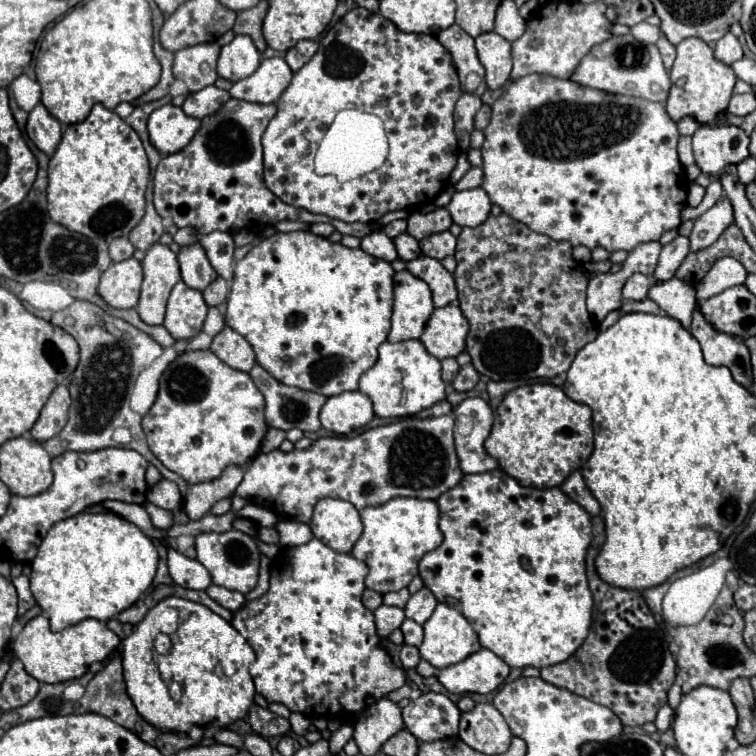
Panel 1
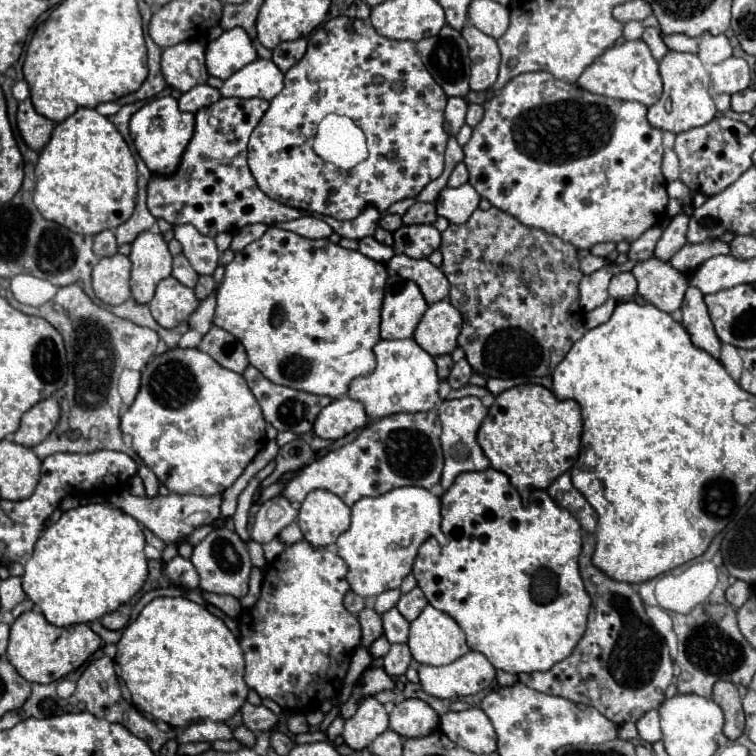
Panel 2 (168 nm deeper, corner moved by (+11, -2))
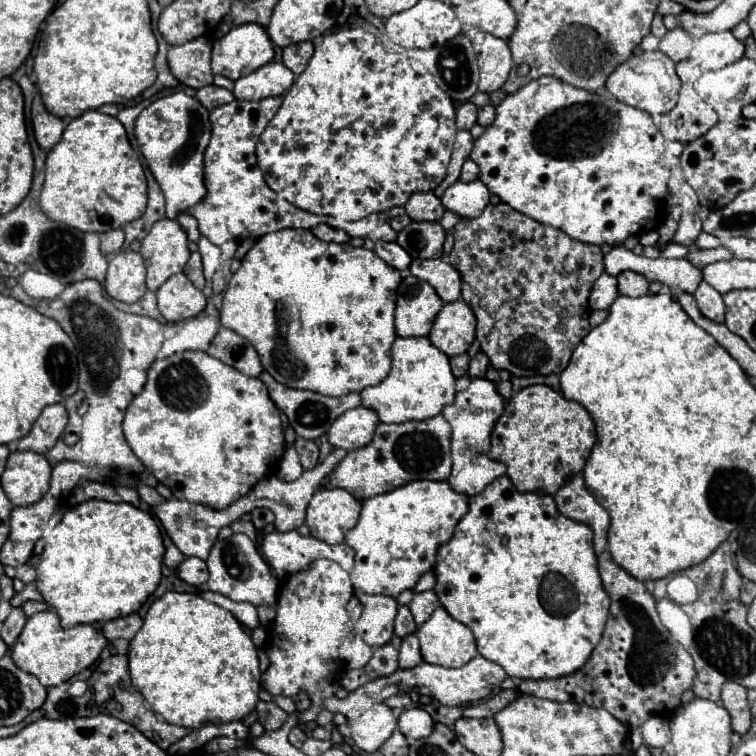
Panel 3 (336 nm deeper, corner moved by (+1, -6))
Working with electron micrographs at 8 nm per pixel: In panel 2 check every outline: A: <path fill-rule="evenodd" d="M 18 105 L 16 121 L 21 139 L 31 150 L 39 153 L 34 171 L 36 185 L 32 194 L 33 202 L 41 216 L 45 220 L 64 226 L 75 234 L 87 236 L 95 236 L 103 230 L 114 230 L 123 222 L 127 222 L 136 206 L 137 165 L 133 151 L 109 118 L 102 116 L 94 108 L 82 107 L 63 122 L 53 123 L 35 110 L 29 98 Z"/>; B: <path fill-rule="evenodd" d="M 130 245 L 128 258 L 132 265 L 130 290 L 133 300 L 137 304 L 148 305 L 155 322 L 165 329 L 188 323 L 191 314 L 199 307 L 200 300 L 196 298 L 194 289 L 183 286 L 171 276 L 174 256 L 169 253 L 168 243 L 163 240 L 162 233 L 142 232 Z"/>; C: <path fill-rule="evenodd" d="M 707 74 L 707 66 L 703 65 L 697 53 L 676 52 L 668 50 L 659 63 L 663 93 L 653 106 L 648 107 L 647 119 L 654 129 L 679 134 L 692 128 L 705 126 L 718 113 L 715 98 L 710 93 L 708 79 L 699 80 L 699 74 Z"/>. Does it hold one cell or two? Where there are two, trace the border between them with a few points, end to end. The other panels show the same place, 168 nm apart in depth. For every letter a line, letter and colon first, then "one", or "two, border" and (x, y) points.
A: two, border (56, 123), (48, 142), (39, 153)
B: two, border (170, 276), (165, 277), (156, 286), (148, 304)
C: one

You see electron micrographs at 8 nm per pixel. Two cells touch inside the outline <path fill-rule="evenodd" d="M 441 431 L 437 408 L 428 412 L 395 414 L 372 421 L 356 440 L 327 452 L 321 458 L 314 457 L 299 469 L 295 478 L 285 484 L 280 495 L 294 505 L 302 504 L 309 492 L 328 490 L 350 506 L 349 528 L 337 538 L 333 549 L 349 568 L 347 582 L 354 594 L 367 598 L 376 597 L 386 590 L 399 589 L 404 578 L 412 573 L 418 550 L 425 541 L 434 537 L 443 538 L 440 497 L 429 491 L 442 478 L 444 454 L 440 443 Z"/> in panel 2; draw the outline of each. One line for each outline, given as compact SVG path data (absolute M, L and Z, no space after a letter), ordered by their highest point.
M437 408L372 421L350 444L331 450L321 458L314 457L301 467L299 474L285 484L280 495L299 506L309 492L328 490L353 507L361 498L382 496L394 487L416 486L431 490L440 482L444 467L441 431Z
M403 486L394 487L382 496L361 498L350 507L351 519L346 532L343 532L333 547L349 568L347 582L350 591L362 598L376 597L386 590L399 589L404 578L412 573L413 563L418 550L429 538L443 538L441 531L442 517L440 514L440 497L434 496L425 487Z

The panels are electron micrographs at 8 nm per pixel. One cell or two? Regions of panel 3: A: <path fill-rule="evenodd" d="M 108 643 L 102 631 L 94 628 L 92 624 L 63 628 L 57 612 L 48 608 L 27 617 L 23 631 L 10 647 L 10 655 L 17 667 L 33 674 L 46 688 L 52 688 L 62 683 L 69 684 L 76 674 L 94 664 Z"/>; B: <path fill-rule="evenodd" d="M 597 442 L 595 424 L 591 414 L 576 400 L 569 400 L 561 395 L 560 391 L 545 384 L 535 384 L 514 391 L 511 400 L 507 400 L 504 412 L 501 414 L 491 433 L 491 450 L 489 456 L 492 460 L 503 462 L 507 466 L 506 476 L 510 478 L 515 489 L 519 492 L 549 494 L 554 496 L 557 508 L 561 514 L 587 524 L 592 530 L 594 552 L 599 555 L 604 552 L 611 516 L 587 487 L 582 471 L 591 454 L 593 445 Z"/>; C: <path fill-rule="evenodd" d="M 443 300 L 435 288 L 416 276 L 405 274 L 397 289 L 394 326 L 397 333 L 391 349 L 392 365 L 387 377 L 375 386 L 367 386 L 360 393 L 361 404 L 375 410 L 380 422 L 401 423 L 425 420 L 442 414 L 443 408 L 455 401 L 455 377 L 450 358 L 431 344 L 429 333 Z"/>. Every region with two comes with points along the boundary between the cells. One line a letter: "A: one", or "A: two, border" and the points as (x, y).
A: one
B: two, border (581, 473), (579, 472), (571, 477), (554, 495)
C: two, border (397, 336), (425, 335), (427, 337)

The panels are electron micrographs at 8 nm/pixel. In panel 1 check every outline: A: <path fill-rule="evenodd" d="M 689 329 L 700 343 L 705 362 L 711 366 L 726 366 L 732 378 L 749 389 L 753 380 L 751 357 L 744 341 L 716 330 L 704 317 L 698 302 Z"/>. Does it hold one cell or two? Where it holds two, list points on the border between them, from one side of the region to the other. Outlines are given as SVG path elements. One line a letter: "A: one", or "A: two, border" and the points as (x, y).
A: one

